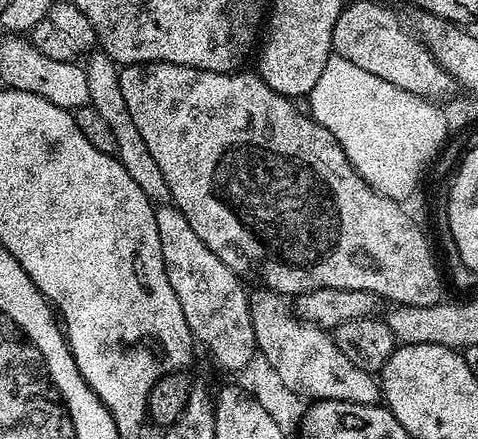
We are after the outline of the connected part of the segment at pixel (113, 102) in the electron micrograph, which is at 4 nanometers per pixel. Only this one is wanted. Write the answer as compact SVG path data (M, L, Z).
M95 52L91 58L85 62L87 80L89 82L89 104L101 112L101 117L108 122L113 136L117 139L117 152L115 157L129 172L133 184L145 192L145 196L150 198L152 203L163 204L168 201L167 185L165 176L161 176L161 168L153 161L153 156L149 153L149 148L145 145L145 139L141 136L141 131L137 129L137 124L133 116L129 116L129 108L125 108L125 96L121 96L121 84L119 83L120 67L107 54Z

